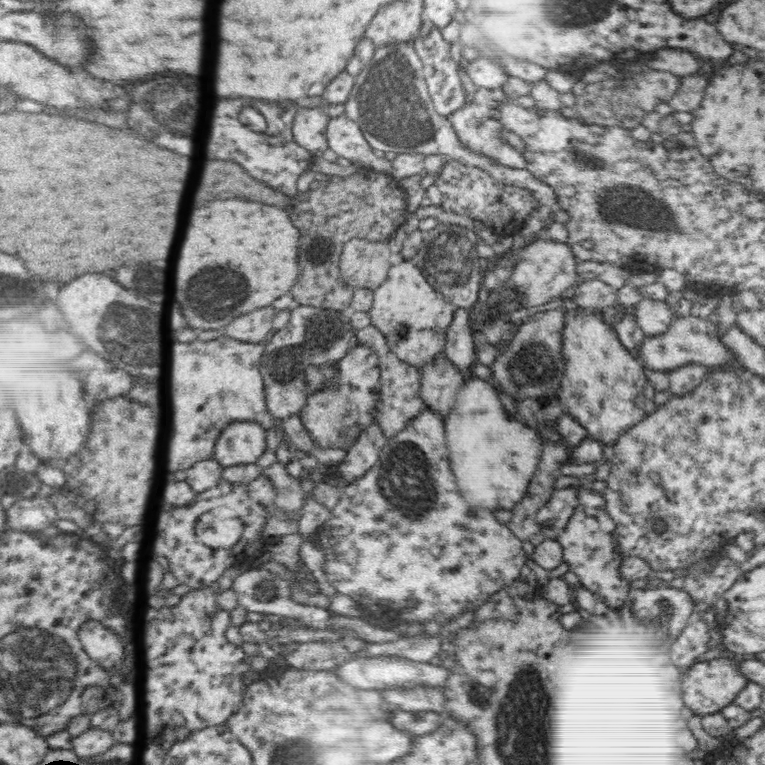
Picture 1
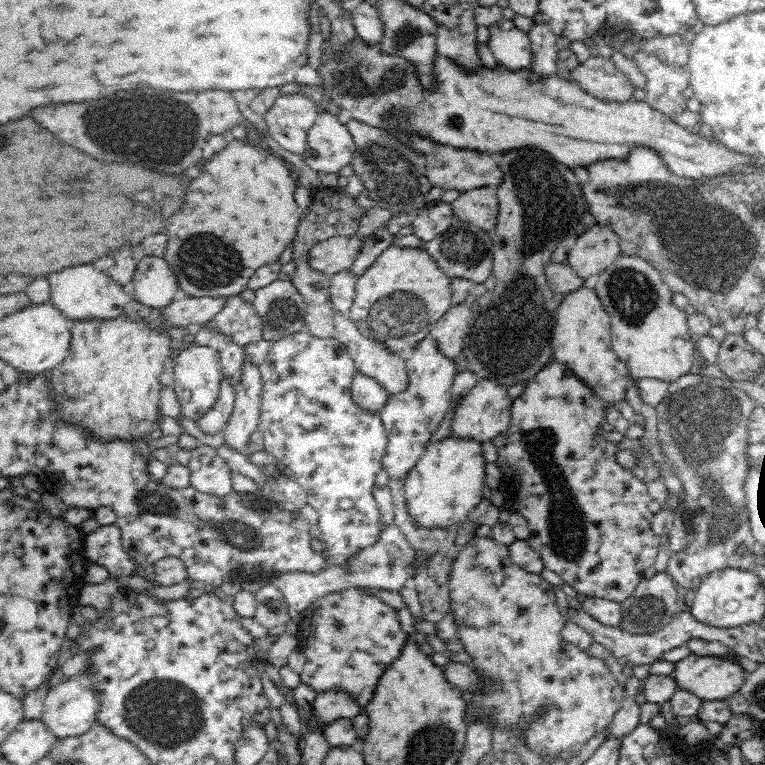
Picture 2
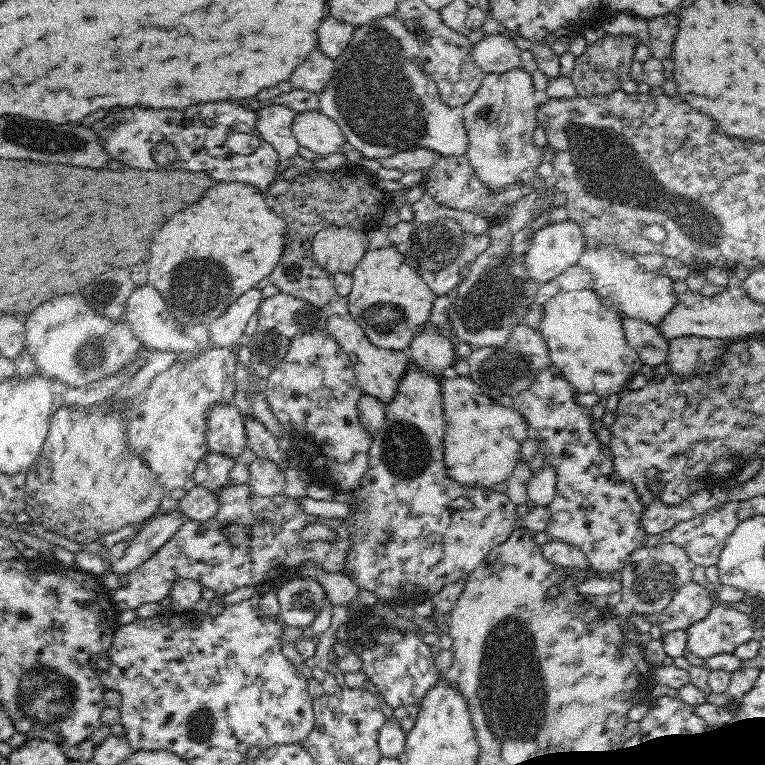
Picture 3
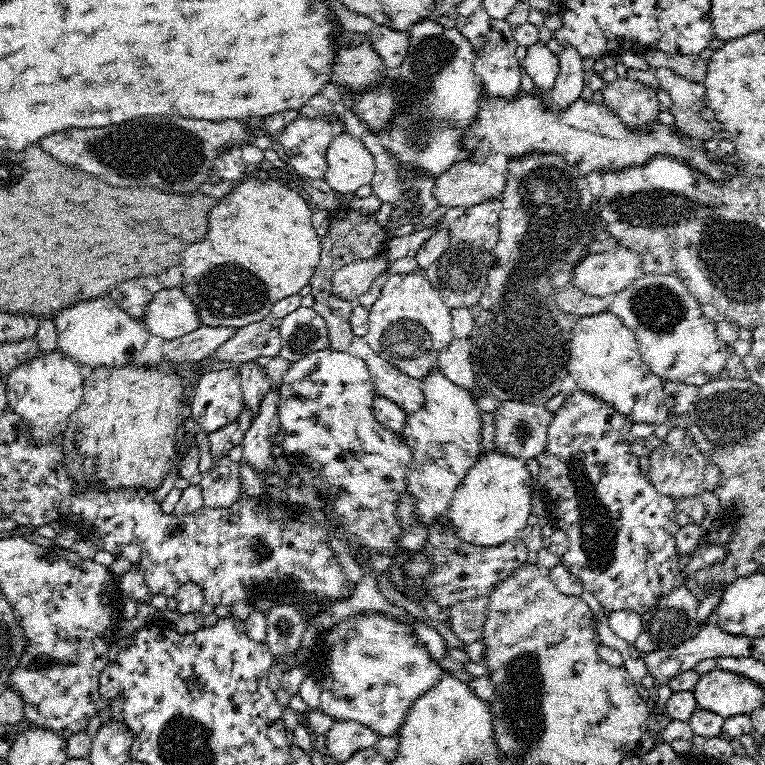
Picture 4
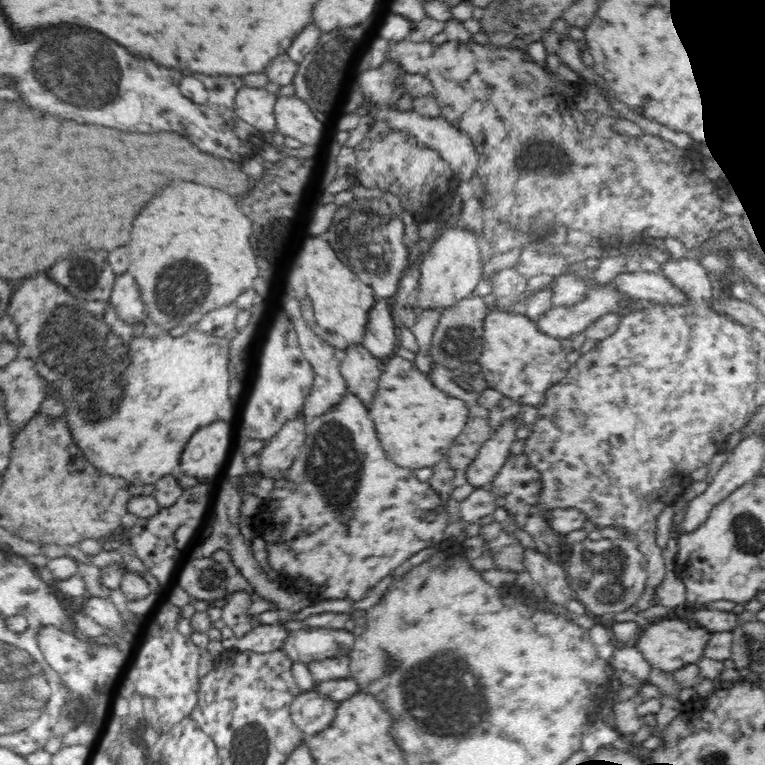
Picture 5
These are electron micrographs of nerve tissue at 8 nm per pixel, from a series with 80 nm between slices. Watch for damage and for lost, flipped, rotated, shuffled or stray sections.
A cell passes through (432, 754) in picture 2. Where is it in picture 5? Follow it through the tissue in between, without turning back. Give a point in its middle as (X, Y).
(356, 755)

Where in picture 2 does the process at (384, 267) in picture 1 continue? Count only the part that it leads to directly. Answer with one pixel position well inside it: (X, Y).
(334, 256)

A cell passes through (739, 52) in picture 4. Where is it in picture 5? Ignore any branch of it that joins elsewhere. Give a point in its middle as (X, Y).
(673, 67)

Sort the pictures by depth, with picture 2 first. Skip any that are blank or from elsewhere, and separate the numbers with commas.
2, 4, 3, 1, 5

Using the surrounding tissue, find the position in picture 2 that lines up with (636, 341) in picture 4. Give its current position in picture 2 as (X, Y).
(608, 328)

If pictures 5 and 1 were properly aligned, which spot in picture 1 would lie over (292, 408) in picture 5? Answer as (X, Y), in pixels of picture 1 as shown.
(367, 434)

